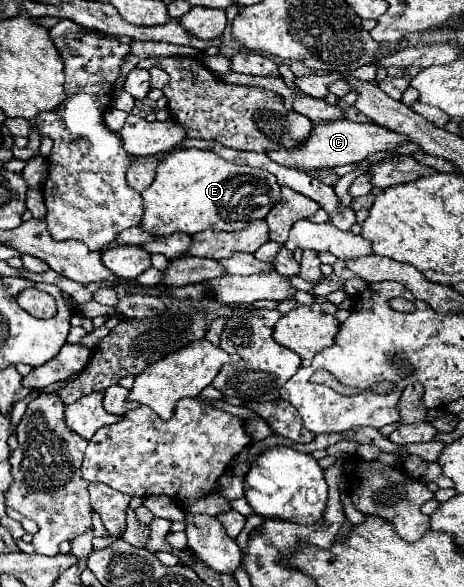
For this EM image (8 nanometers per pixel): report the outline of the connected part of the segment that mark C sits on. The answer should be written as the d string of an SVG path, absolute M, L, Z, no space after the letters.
M331 120L331 122L315 122L311 134L307 136L305 142L301 142L295 148L287 150L269 150L267 156L287 168L295 170L323 170L323 168L337 168L343 164L353 164L353 162L363 162L375 152L383 150L393 150L395 146L407 142L403 134L391 132L379 124L359 124L359 122L349 122L349 120Z

